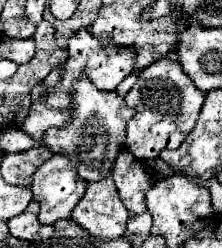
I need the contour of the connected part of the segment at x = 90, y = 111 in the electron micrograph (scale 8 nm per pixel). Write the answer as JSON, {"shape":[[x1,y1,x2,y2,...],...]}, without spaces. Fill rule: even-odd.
{"shape":[[80,75,80,79,72,87,72,121,58,129,48,129,44,133,44,147,52,153,62,153,70,157,70,161,76,165,80,179,84,181,102,181,106,173,110,171,116,155,124,149,126,139,126,123,132,119,134,111,132,107,126,107,124,99,116,91,100,91,90,83,86,75]]}

